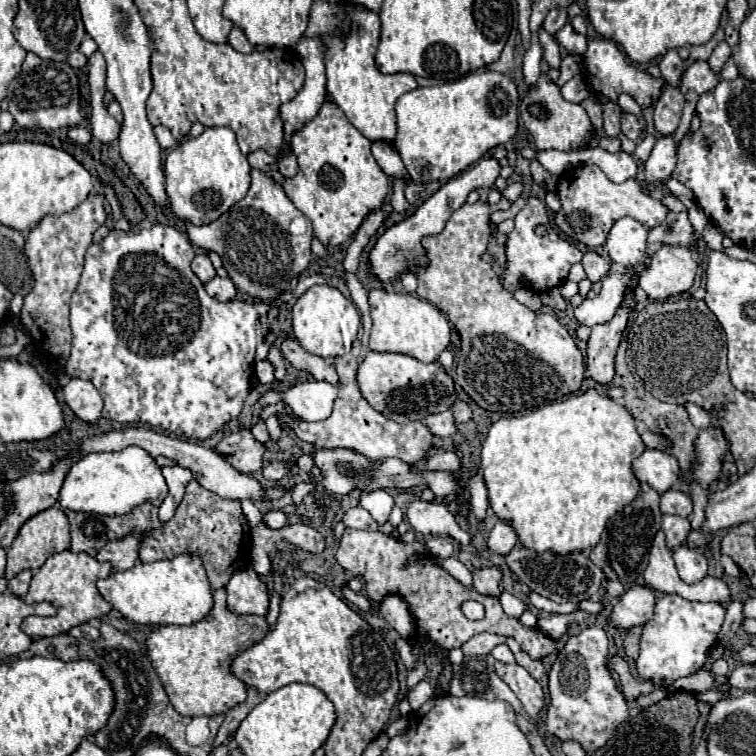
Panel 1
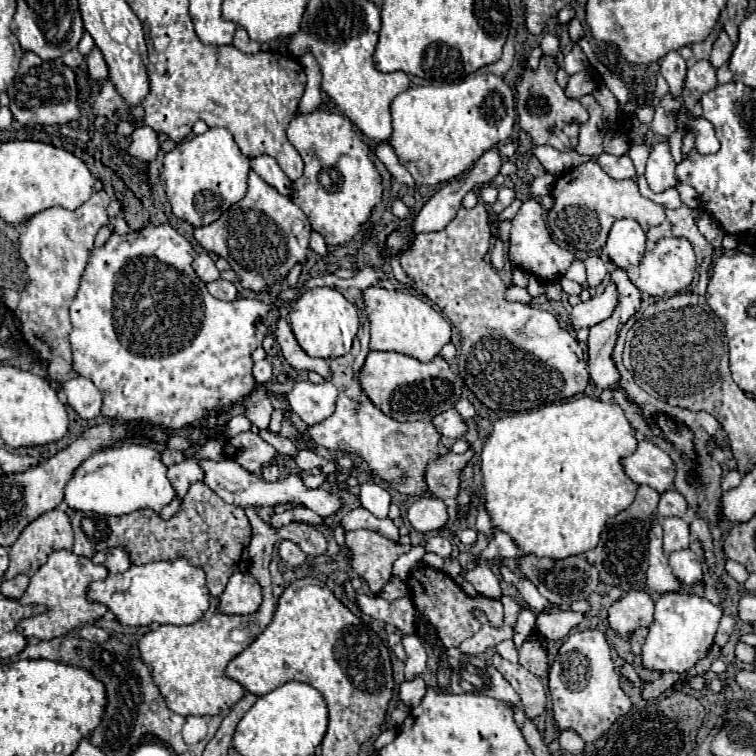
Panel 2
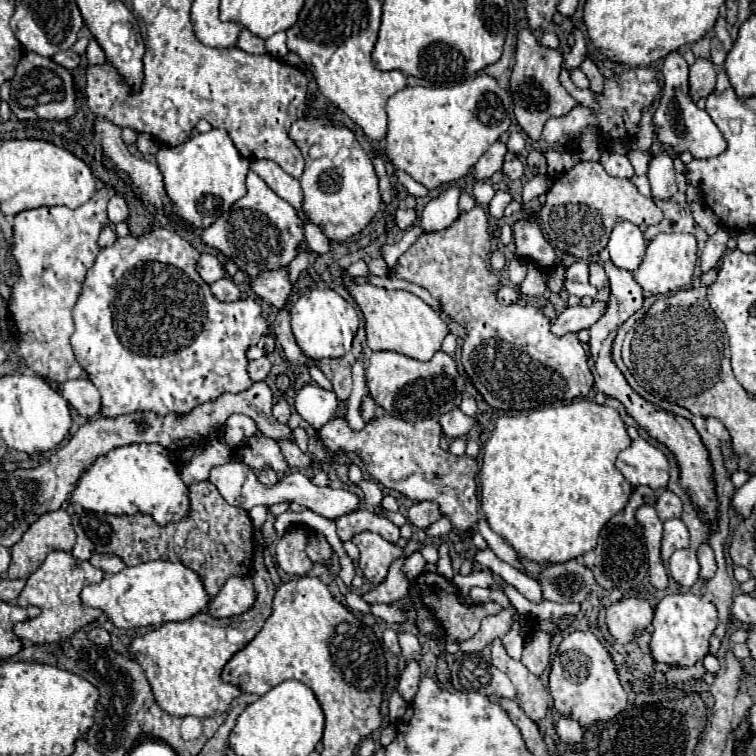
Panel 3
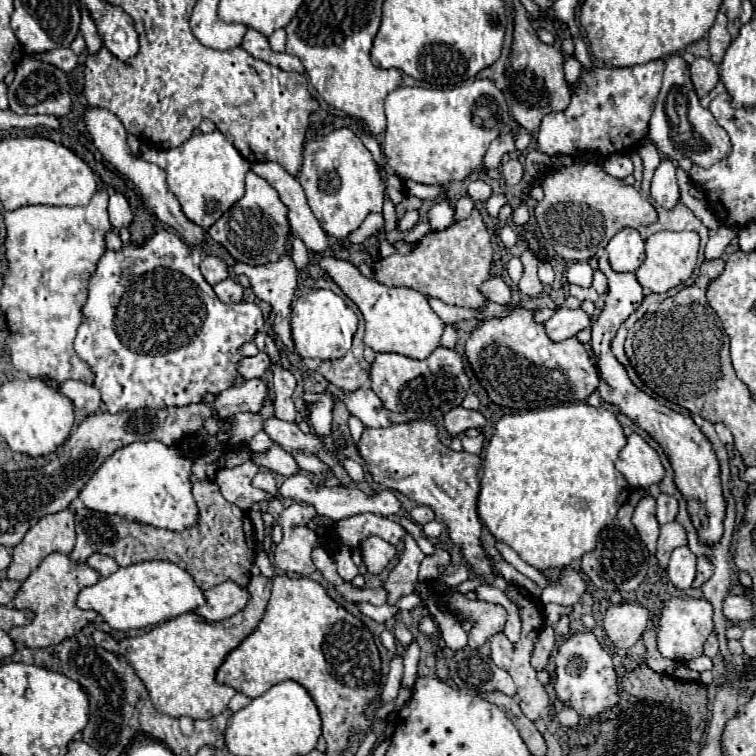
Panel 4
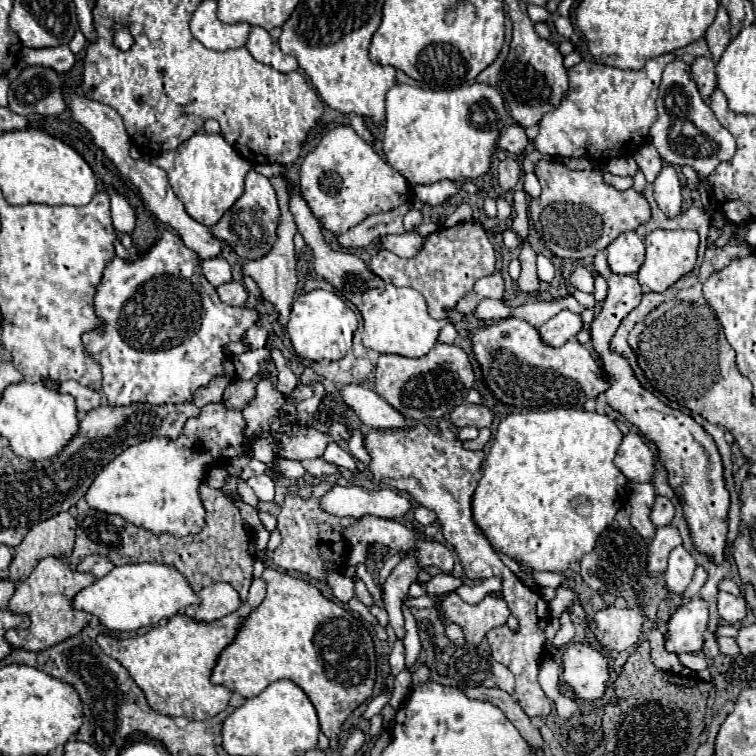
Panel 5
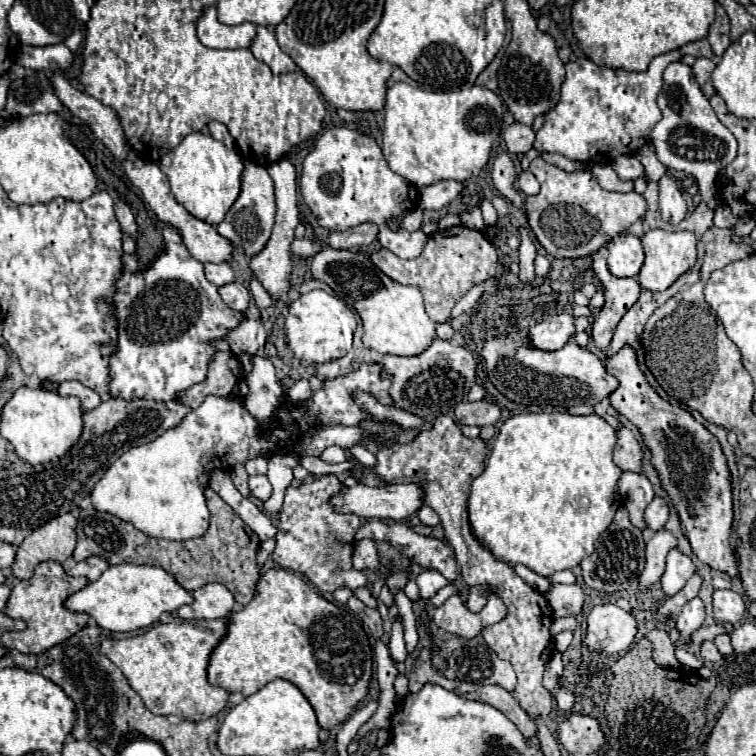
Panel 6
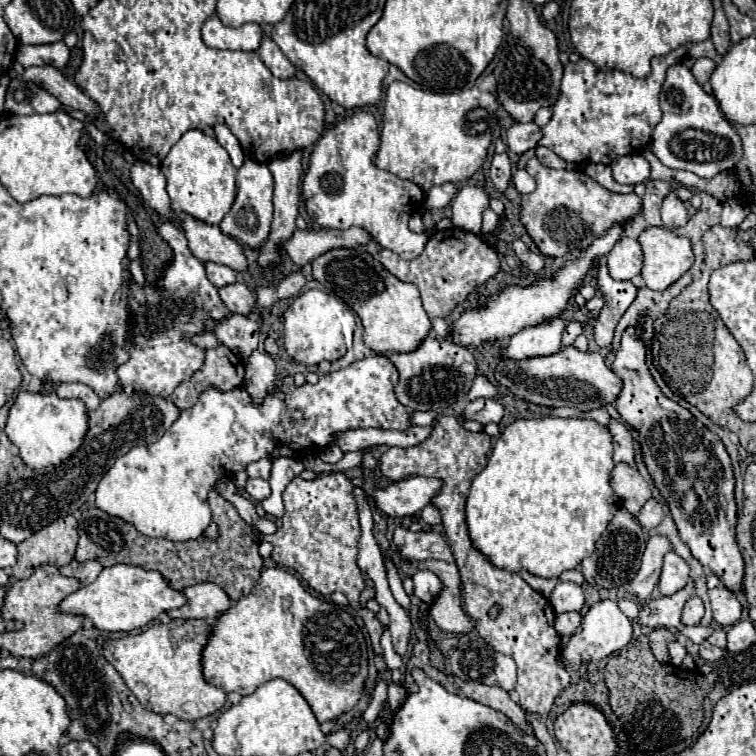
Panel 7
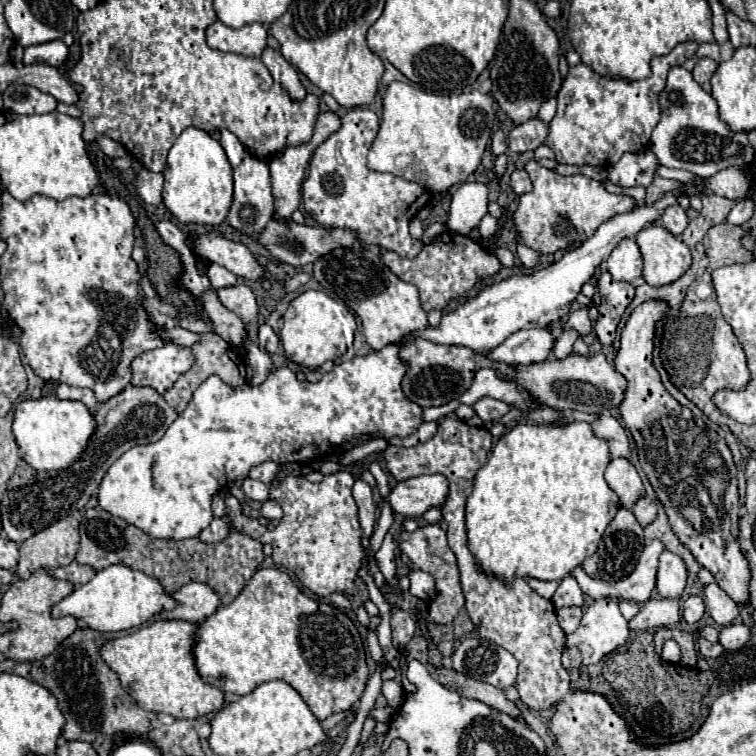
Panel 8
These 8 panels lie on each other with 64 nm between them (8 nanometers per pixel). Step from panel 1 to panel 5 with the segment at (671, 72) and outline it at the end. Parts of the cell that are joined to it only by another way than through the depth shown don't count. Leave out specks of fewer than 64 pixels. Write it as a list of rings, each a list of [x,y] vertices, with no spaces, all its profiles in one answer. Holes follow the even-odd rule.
[[[680,58],[672,60],[662,74],[662,84],[656,100],[658,118],[650,126],[650,142],[660,152],[662,160],[672,166],[688,164],[700,178],[706,178],[720,162],[730,160],[736,152],[732,134],[720,126],[714,112],[700,100],[698,88],[690,78],[690,66]]]

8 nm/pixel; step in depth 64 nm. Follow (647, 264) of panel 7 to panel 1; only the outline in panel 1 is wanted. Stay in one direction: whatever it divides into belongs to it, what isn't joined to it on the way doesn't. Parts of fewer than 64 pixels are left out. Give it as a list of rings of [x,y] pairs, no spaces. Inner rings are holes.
[[[664,244],[652,254],[650,266],[642,272],[638,286],[650,300],[668,300],[682,292],[688,292],[694,284],[698,262],[690,248]]]

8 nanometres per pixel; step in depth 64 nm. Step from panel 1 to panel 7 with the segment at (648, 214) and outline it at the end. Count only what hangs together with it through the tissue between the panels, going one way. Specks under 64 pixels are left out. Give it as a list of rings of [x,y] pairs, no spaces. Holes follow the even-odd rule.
[[[532,158],[526,170],[530,176],[534,176],[538,188],[532,194],[522,196],[520,220],[544,256],[562,258],[572,252],[582,252],[586,246],[590,246],[590,242],[594,242],[594,238],[606,234],[610,226],[618,226],[618,222],[630,222],[630,218],[642,212],[640,196],[634,192],[610,192],[584,172],[554,170],[544,166],[538,158]]]

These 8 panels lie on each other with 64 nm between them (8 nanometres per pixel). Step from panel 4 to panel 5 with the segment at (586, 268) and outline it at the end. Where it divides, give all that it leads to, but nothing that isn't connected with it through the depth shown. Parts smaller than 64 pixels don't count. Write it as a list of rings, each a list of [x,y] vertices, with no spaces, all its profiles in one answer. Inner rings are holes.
[[[580,268],[576,270],[572,276],[570,276],[570,284],[582,292],[594,292],[594,278],[592,274],[586,270],[586,268]]]

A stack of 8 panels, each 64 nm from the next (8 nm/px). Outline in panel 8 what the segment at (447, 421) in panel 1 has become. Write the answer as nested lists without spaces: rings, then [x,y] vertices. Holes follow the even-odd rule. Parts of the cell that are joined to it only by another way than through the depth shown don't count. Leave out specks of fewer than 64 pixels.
[[[480,398],[472,408],[482,422],[498,422],[510,410],[506,402],[500,402],[494,398]]]

